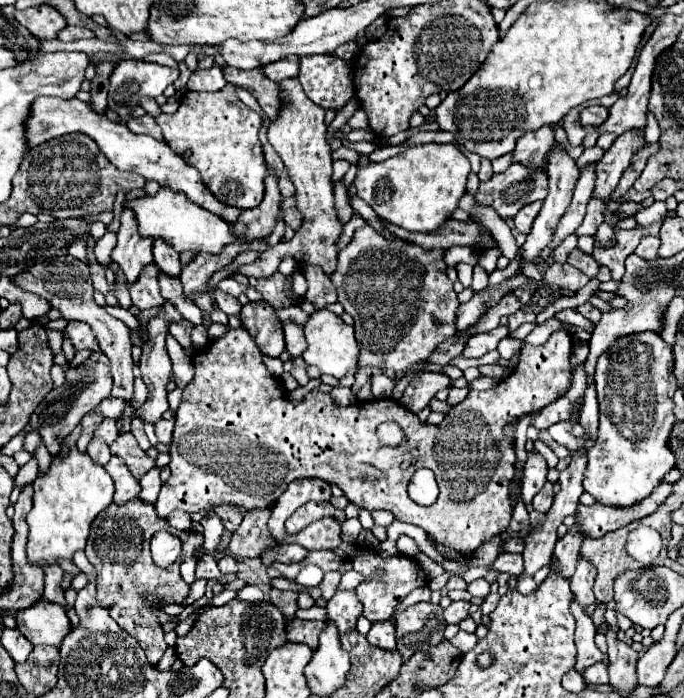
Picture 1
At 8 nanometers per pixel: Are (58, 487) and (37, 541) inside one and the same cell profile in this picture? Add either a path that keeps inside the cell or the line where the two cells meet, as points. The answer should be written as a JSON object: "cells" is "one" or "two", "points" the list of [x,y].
{"cells":"one","points":[[48,514]]}

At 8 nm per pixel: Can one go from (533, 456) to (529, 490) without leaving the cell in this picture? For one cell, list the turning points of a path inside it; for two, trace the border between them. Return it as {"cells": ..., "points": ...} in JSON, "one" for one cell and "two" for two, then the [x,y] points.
{"cells":"one","points":[[538,470],[528,486]]}

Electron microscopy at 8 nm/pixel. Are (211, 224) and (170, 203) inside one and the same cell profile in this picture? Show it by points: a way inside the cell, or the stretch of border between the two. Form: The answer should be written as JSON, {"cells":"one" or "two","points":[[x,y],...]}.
{"cells":"one","points":[[188,221]]}

